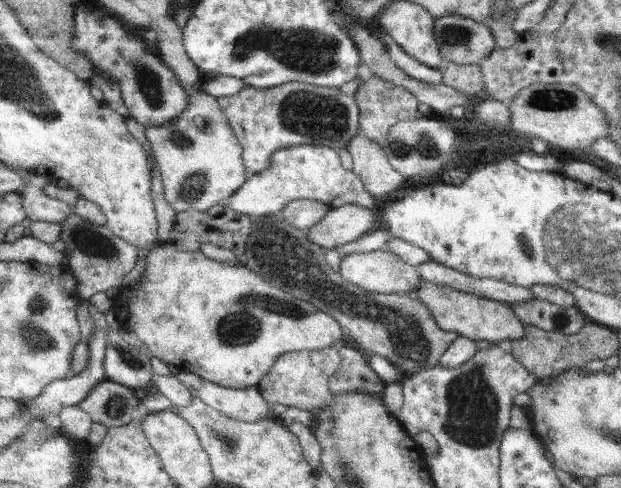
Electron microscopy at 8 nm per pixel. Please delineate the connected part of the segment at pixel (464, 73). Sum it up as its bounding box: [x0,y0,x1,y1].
[442,61,484,93]

